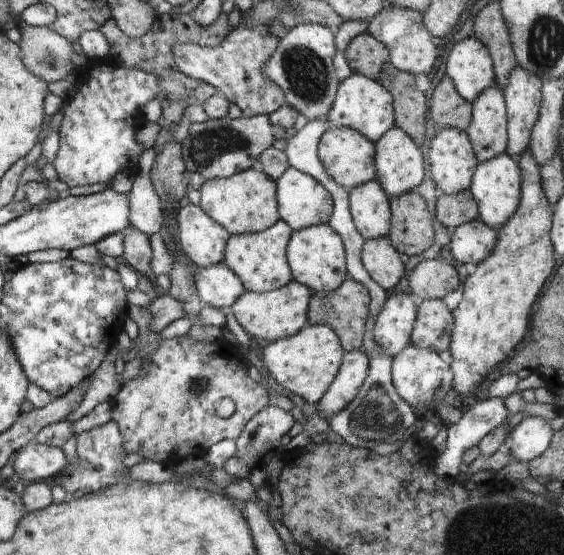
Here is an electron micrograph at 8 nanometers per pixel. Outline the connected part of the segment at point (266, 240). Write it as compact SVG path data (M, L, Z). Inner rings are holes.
M282 219L262 232L229 235L224 261L240 278L246 291L263 293L276 290L286 286L293 279L286 256L287 244L291 236L290 226Z

